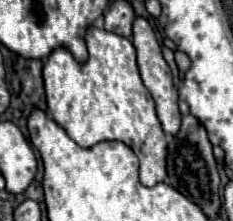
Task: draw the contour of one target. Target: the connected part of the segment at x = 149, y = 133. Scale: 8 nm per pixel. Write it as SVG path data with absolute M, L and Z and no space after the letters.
M89 26L87 28L87 48L89 48L89 58L85 64L77 64L77 60L67 48L57 48L49 54L49 58L43 64L43 80L45 80L45 96L47 96L47 114L81 146L81 148L91 148L97 142L103 140L121 140L127 146L135 150L139 156L141 168L139 168L139 178L143 186L155 186L163 182L165 178L165 166L167 166L167 142L165 142L165 132L161 128L161 122L155 114L155 104L151 94L141 82L139 68L135 62L133 54L133 44L131 40L107 32L99 26Z

